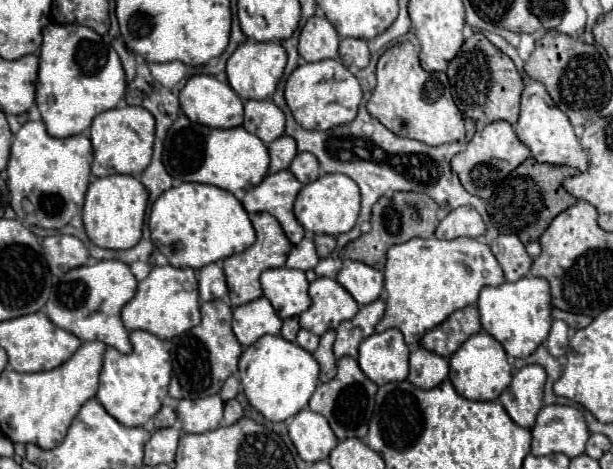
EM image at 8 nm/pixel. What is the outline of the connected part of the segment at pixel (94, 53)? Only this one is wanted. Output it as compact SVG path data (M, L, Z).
M50 24L44 30L35 103L48 134L68 138L84 132L96 114L116 108L124 98L126 76L116 50L94 30L82 24Z

